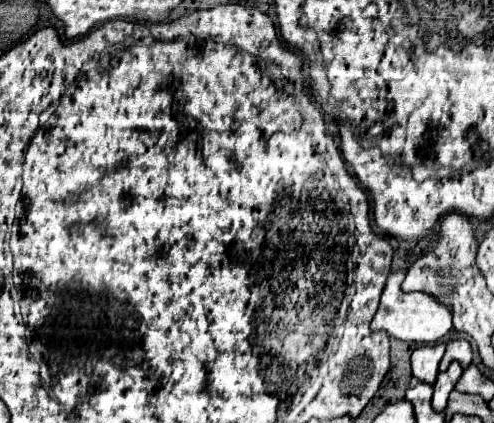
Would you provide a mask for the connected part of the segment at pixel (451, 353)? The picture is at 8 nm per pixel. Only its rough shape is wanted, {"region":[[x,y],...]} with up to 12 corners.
{"region":[[451,340],[447,344],[441,372],[453,360],[463,368],[471,364],[473,350],[467,340]]}

